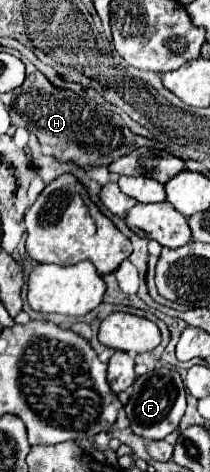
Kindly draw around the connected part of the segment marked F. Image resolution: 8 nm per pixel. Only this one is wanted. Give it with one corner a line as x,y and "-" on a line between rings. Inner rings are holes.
162,367
162,369
150,371
150,373
138,377
132,385
130,401
126,403
124,411
128,415
132,431
138,437
148,439
148,441
164,439
166,435
170,435
172,431
178,429
178,423
186,411
186,389
184,389
180,375
170,367

